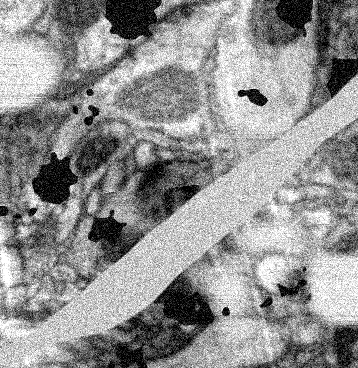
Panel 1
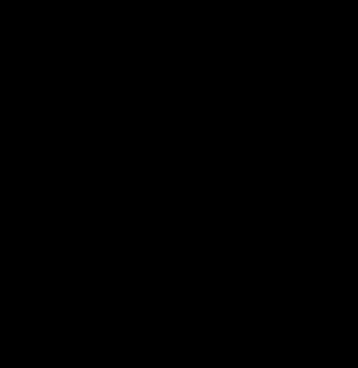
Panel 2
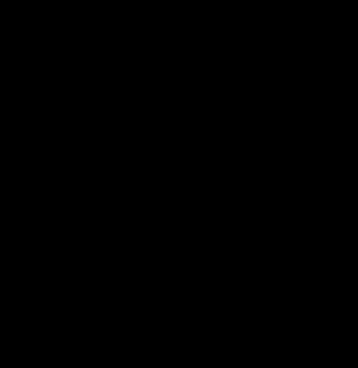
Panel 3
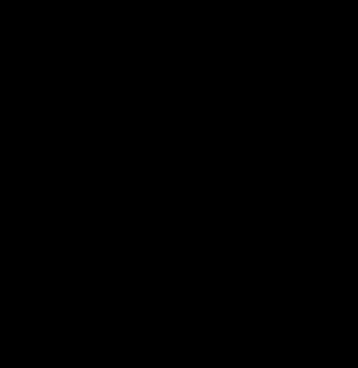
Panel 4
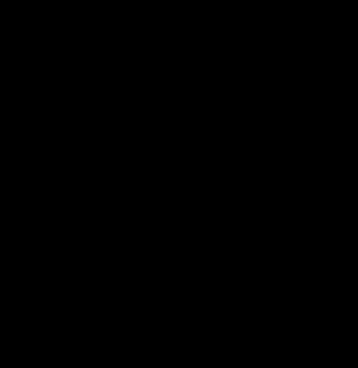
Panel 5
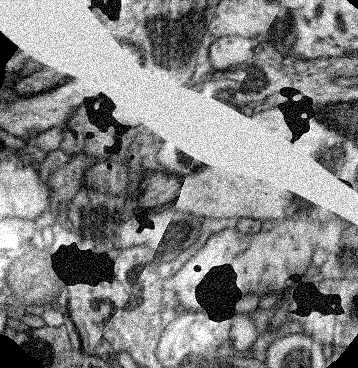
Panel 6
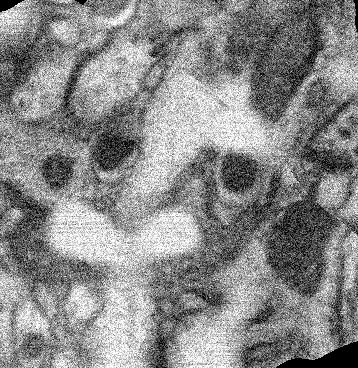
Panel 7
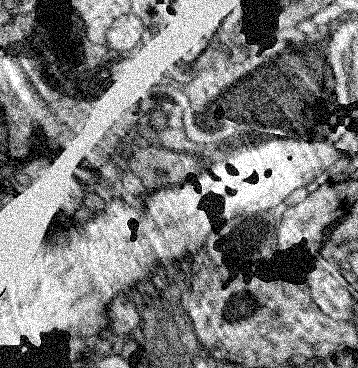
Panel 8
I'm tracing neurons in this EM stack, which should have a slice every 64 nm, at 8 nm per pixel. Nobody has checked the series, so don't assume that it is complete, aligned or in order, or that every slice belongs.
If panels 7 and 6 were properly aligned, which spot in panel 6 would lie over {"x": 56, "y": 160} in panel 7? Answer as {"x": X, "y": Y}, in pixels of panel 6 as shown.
{"x": 135, "y": 298}

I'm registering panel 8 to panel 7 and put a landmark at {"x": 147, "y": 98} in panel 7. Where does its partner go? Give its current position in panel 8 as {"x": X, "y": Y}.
{"x": 280, "y": 202}

